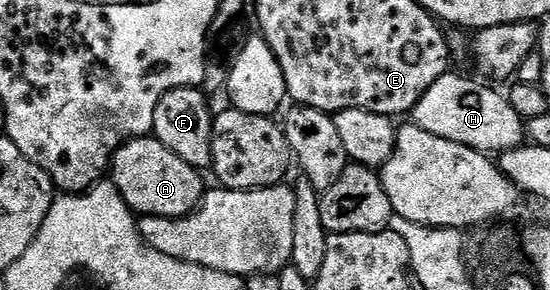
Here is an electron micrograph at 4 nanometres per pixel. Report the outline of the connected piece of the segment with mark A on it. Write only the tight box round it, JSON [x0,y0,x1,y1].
[111,135,207,217]

